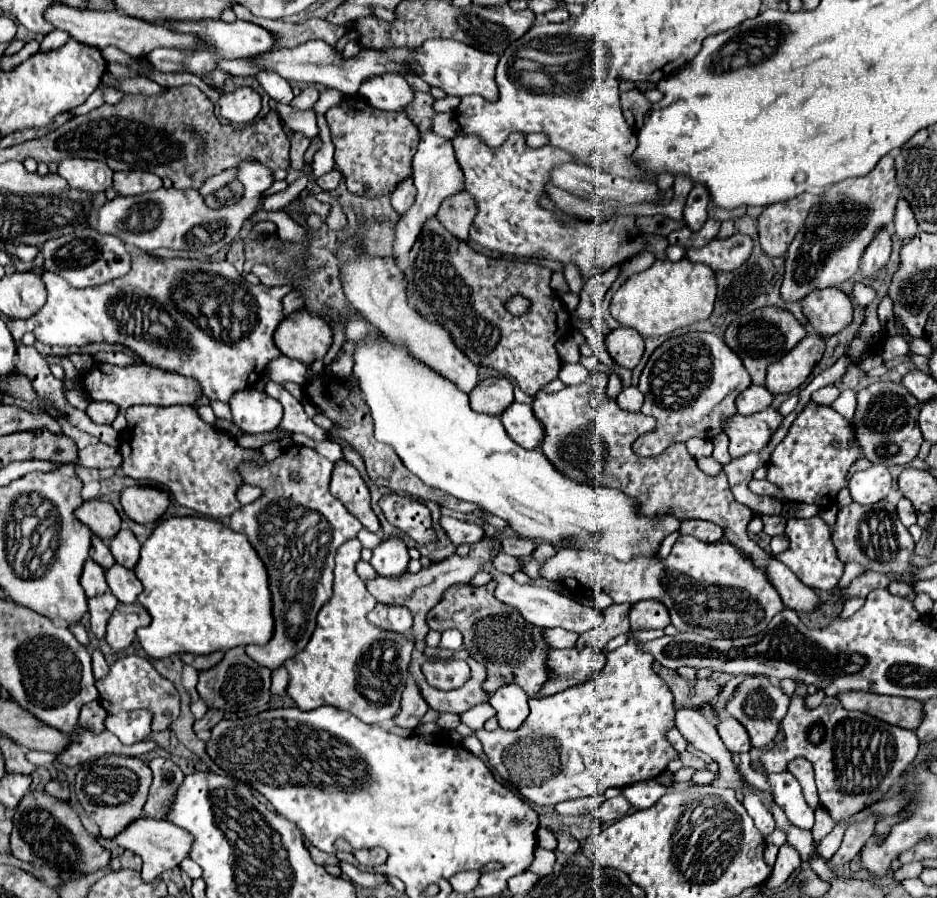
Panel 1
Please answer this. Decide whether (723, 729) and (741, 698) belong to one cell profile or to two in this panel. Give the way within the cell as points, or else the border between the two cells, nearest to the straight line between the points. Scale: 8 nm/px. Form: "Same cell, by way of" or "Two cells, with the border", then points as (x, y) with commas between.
Two cells, with the border (726, 714), (734, 717), (735, 720), (738, 720), (746, 728), (746, 731), (750, 734), (750, 739), (752, 740), (753, 747)

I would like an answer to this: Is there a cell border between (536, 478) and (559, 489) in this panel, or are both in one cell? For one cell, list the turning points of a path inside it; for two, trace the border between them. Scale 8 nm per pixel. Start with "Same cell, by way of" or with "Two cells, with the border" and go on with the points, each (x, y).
Same cell, by way of (549, 477)

